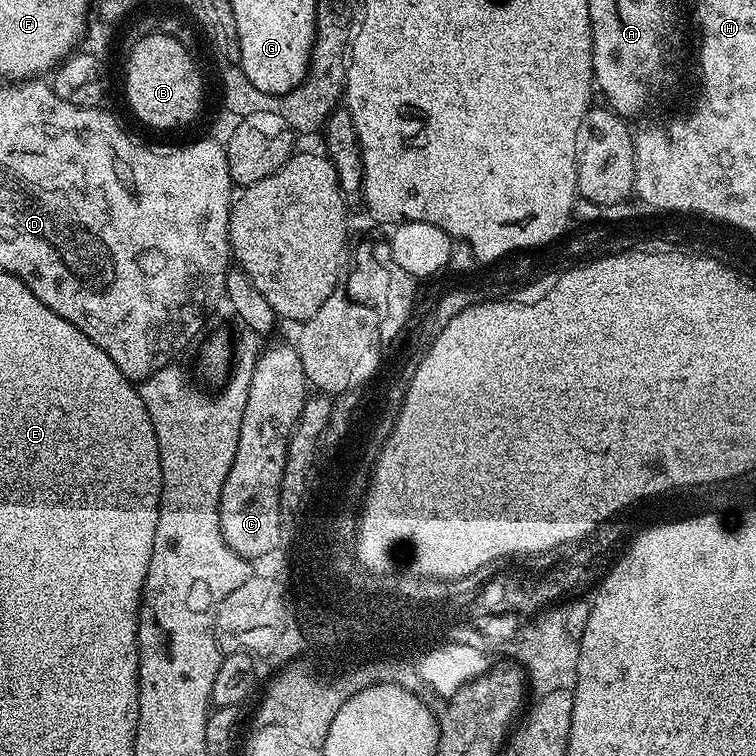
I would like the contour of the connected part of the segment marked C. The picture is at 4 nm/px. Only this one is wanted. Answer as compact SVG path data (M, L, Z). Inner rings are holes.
M295 343L272 344L261 351L254 366L254 378L250 378L250 394L246 397L246 411L242 414L242 430L238 436L238 450L220 491L220 533L224 544L251 562L280 548L280 491L286 470L288 439L296 429L298 418L304 409L304 402L310 395L310 385L302 370L302 358Z

